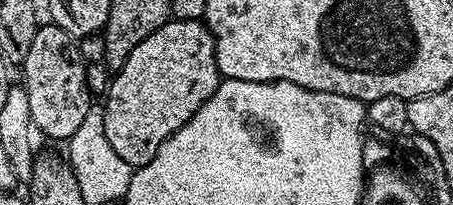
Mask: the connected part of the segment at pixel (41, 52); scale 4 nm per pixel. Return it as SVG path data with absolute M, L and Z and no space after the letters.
M44 23L34 35L34 43L30 43L30 52L26 54L26 59L22 63L22 69L24 69L22 87L30 99L32 124L39 132L41 129L48 137L62 137L62 139L72 137L78 127L81 126L88 109L94 105L93 94L89 93L86 83L88 65L76 45L79 45L77 38L71 37L66 31L62 31L62 27Z

